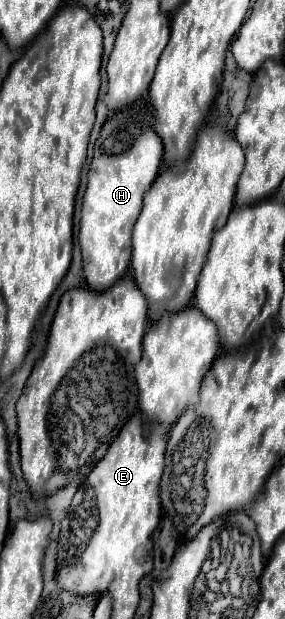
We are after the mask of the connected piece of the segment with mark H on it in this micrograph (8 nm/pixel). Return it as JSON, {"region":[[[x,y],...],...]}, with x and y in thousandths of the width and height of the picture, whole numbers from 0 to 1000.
{"region":[[[509,210],[509,216],[467,223],[467,236],[439,236],[425,249],[354,249],[354,242],[333,242],[340,255],[319,258],[277,368],[291,436],[319,468],[375,468],[453,430],[467,365],[502,336],[502,317],[551,288],[572,258],[572,233],[551,229],[551,223],[537,210]]]}

